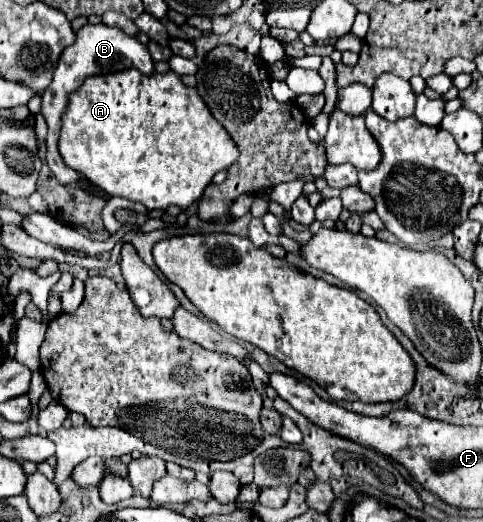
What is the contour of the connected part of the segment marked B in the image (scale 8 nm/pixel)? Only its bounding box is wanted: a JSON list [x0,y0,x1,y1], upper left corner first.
[42,22,154,184]

